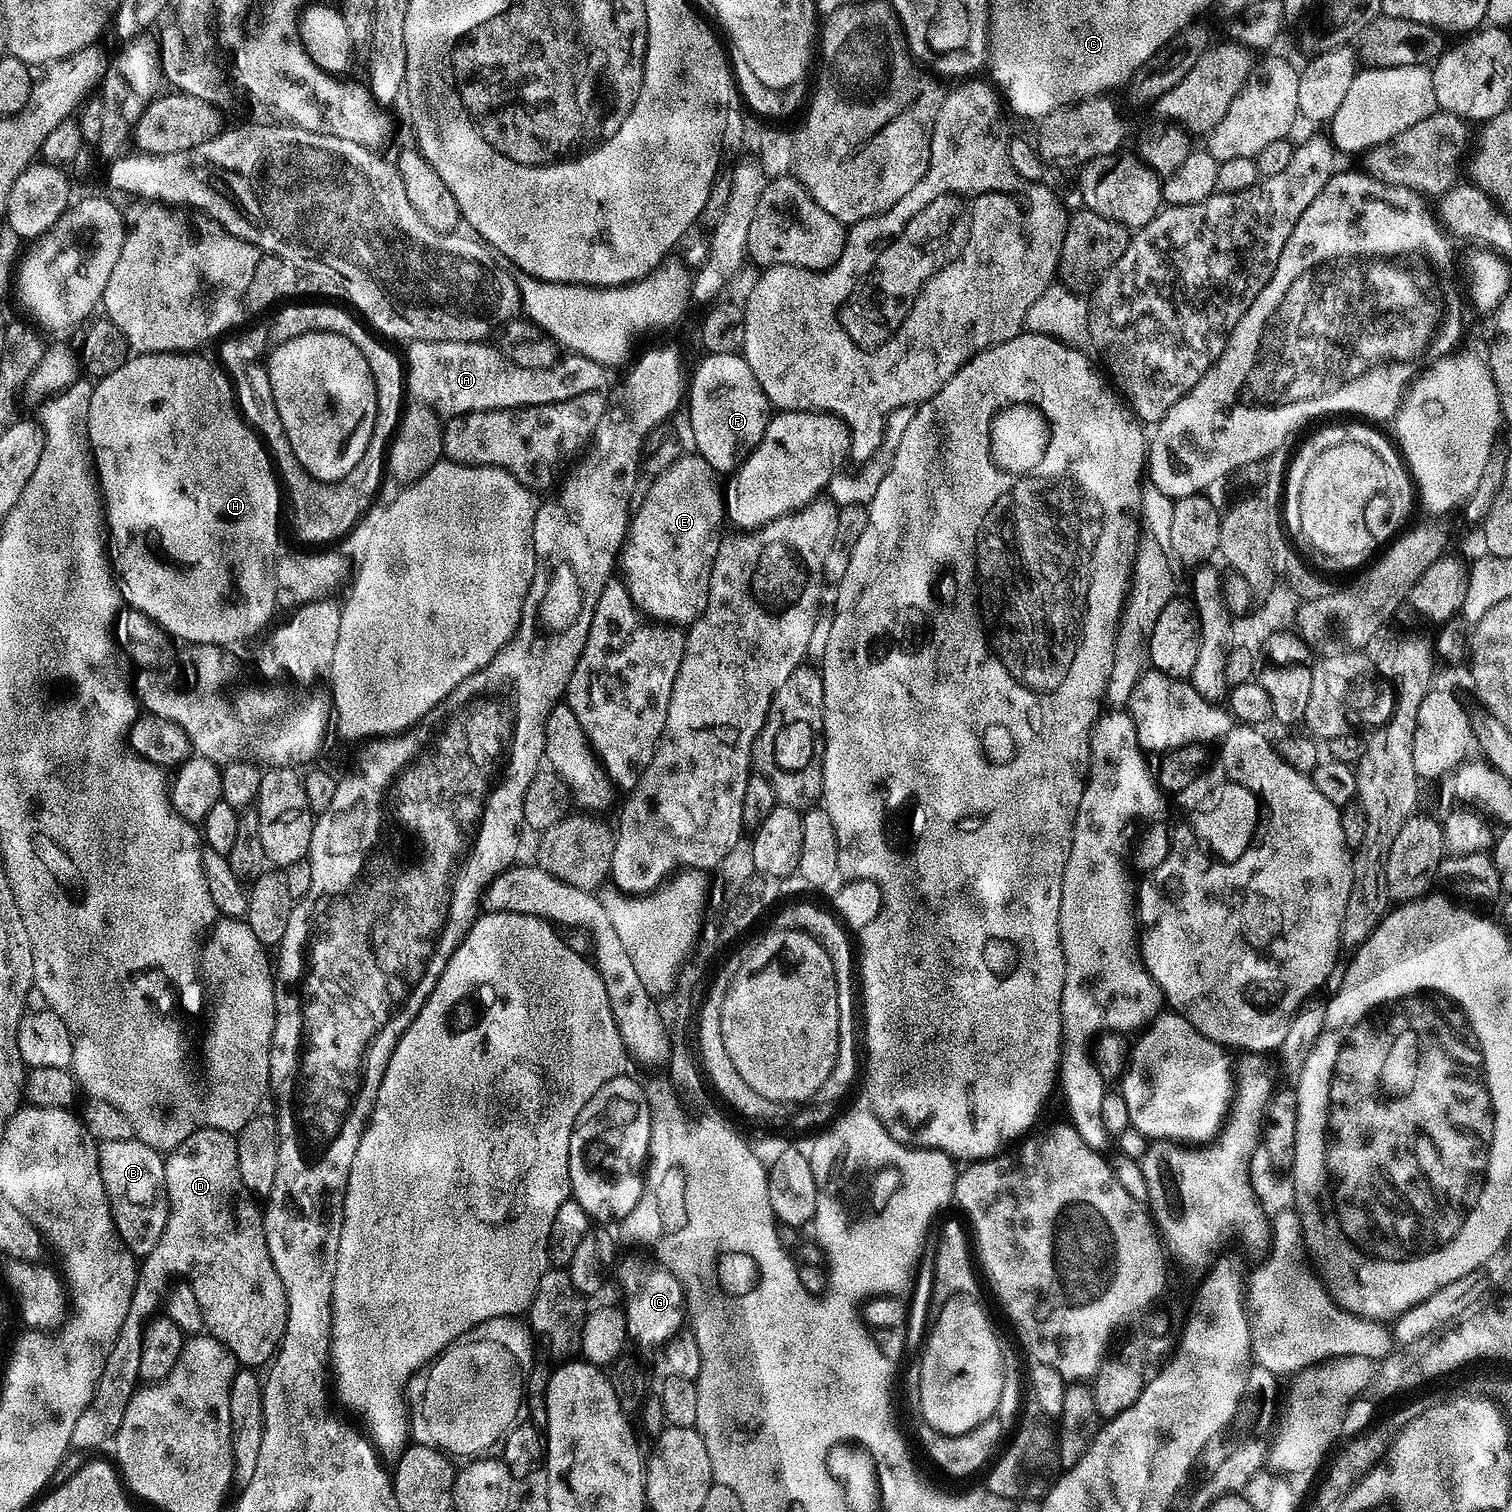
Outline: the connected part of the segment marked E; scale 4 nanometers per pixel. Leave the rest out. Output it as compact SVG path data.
M682 454L670 470L651 481L644 501L635 509L624 547L618 557L619 567L624 568L622 579L628 593L641 612L658 622L671 622L677 626L691 626L708 605L710 570L720 549L722 533L726 528L726 502L722 488L712 481L714 469L698 454Z

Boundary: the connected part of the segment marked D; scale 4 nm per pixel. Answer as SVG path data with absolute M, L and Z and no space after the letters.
M197 1128L177 1148L167 1153L164 1161L166 1170L166 1192L168 1194L168 1221L158 1246L148 1256L139 1261L136 1273L134 1294L130 1298L130 1310L122 1330L106 1358L102 1378L96 1387L90 1406L82 1412L82 1418L74 1424L72 1448L100 1448L111 1441L126 1418L126 1406L130 1398L138 1391L141 1383L140 1367L144 1349L144 1329L149 1321L161 1311L169 1291L171 1276L180 1275L185 1281L194 1282L196 1297L202 1306L205 1317L210 1318L210 1332L216 1339L234 1354L237 1365L247 1366L253 1370L267 1365L276 1355L280 1340L286 1330L286 1290L274 1262L270 1262L270 1250L266 1246L261 1211L256 1208L253 1197L242 1186L242 1174L238 1174L238 1150L236 1138L231 1132L213 1128Z

